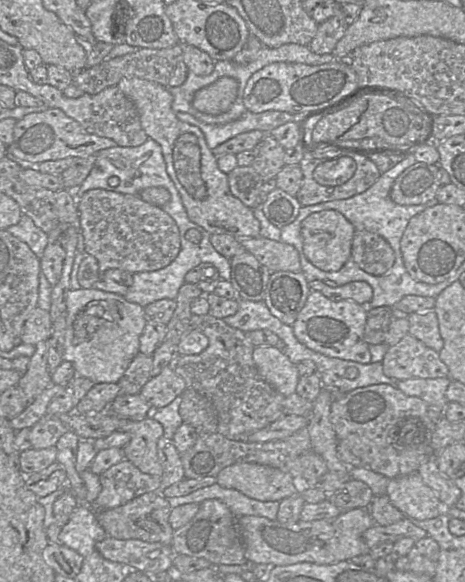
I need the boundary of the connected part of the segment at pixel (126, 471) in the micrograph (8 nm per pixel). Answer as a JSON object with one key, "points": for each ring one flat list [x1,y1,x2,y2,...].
{"points":[[129,460,111,466,99,475,102,489,91,504,95,512,119,507,149,492,160,492,162,477,140,471]]}

